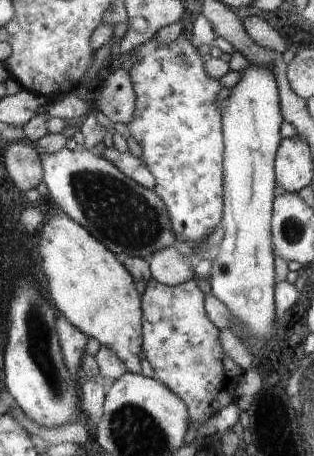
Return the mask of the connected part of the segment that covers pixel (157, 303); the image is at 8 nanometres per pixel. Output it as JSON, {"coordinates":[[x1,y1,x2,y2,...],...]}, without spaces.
{"coordinates":[[150,278,141,295,143,319,143,346,148,363,154,370,155,379,161,381,186,404,189,423,205,423,216,412,234,402,234,390,244,370,231,360,218,342,219,329,208,319,205,312,205,293,192,278,177,286,167,286]]}

